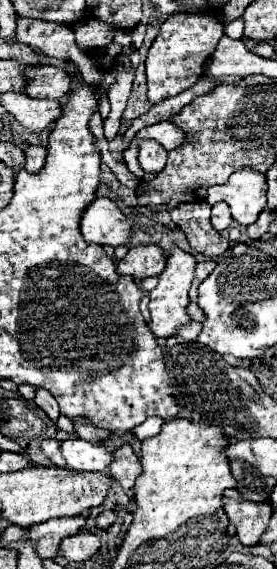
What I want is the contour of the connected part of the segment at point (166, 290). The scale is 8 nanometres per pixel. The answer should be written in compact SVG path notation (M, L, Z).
M174 248L174 254L168 256L168 264L166 264L166 270L158 276L158 286L150 292L150 304L148 304L148 310L150 310L150 330L154 332L156 338L170 338L170 336L176 336L178 330L182 326L188 326L192 322L190 314L188 314L188 304L190 304L190 298L188 298L188 290L190 290L190 284L194 280L194 268L196 268L196 260L192 254L186 254L178 248Z

